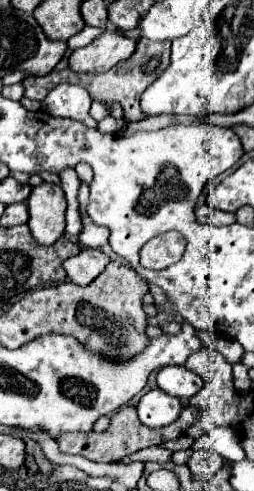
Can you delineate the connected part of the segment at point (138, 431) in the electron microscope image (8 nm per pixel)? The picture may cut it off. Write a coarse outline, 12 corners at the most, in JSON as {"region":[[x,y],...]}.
{"region":[[134,406],[112,416],[104,434],[62,434],[64,454],[92,462],[116,462],[142,448],[178,438],[198,410],[180,418],[148,428]]}

